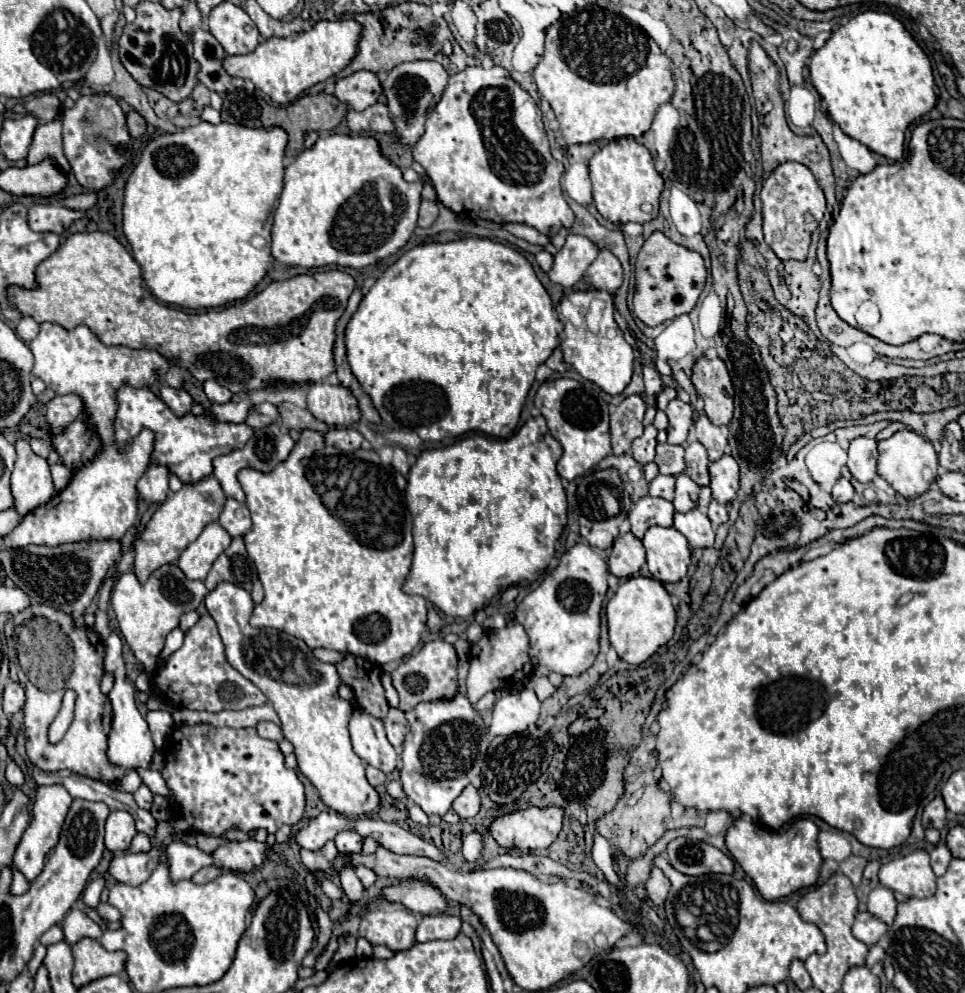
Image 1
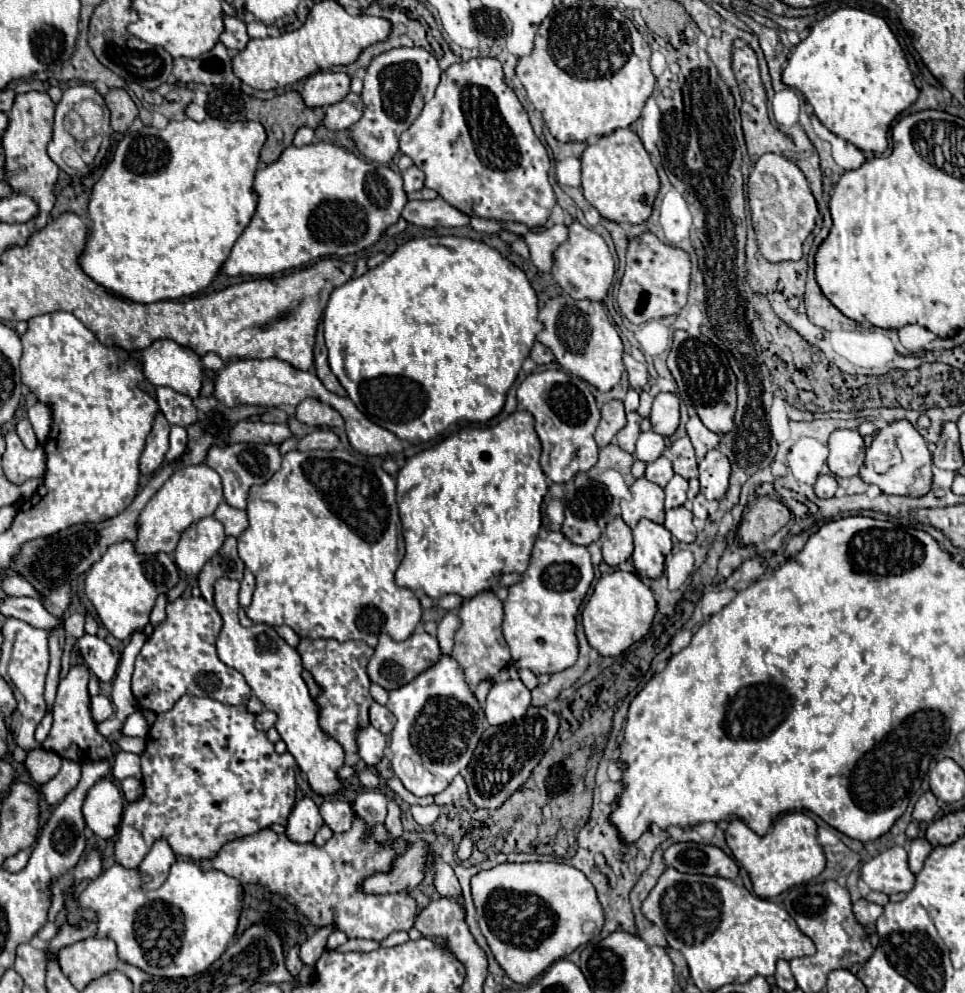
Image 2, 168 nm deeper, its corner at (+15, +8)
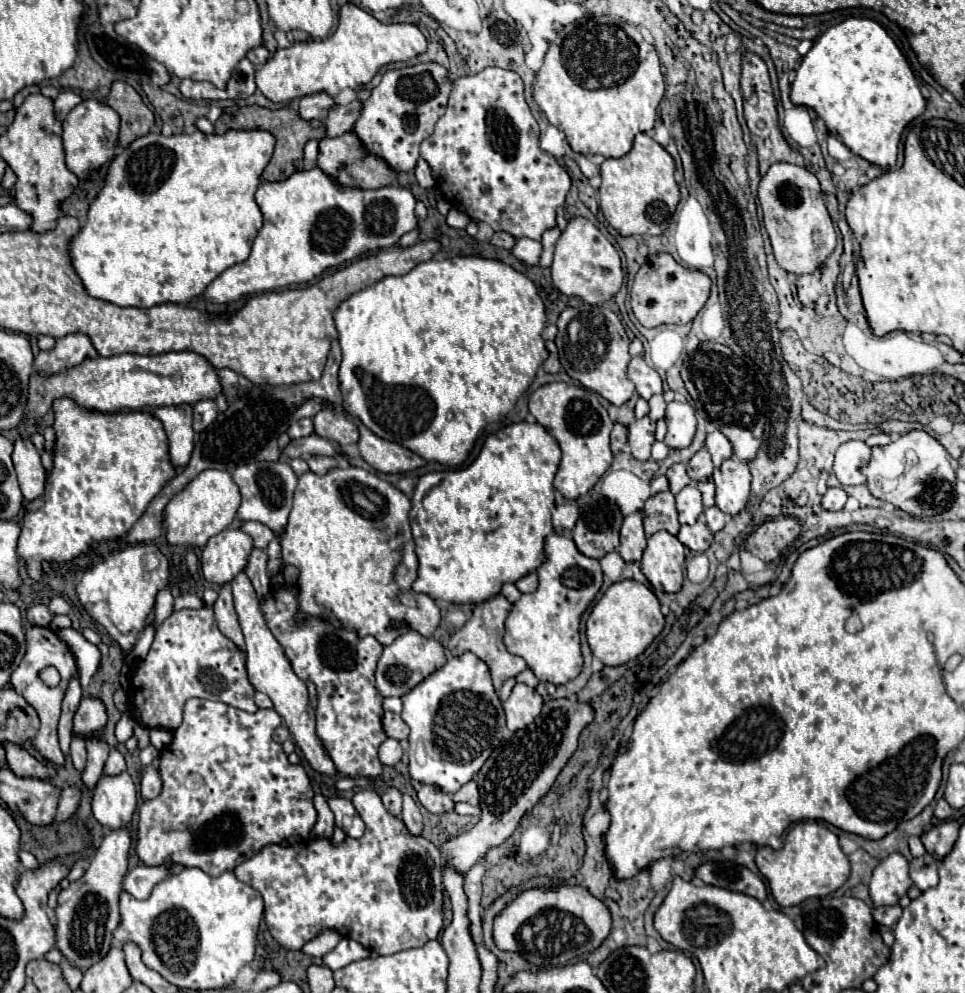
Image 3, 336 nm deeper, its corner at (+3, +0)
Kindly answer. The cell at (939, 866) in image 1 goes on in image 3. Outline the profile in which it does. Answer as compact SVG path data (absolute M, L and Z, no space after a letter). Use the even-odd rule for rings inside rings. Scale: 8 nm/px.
M925 853L923 857L913 859L909 863L909 875L911 875L915 887L919 887L921 891L935 887L937 881L939 881L937 865L939 865L939 861L933 855L929 855L929 853Z

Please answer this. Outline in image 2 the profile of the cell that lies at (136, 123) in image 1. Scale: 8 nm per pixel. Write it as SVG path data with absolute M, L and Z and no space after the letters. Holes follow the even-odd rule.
M109 89L109 93L105 95L105 103L111 111L111 129L117 133L127 131L139 115L133 99L123 89Z

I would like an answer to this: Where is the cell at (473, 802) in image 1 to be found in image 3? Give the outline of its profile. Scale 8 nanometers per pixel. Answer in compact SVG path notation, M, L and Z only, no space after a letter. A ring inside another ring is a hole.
M469 781L467 785L463 785L457 793L451 795L451 799L457 803L457 801L465 801L469 805L479 805L479 791L477 791L477 783L475 781Z

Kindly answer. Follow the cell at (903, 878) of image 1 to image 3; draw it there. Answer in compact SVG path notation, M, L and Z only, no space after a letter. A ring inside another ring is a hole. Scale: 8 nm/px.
M891 853L873 869L869 893L875 907L897 905L899 899L907 895L909 887L913 887L909 877L909 861L901 853Z

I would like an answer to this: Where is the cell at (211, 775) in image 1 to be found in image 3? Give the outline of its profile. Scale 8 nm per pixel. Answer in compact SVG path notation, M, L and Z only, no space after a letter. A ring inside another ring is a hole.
M189 699L185 703L183 723L173 731L173 741L159 753L159 775L163 789L157 799L139 807L137 855L145 865L161 865L165 861L183 867L197 867L209 875L221 875L253 857L263 845L281 843L291 835L309 837L317 821L313 793L303 765L291 765L287 755L273 739L281 717L275 709L259 709L255 713L237 707Z

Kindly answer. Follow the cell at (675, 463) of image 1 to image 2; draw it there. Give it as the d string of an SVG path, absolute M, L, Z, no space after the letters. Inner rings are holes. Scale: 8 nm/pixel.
M653 431L639 435L639 439L637 439L637 451L635 451L637 459L651 463L653 459L661 457L663 451L665 451L665 439L661 435L657 435Z

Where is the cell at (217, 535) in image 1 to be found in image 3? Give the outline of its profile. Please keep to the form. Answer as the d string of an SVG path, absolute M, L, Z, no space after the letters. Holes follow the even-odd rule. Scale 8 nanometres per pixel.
M225 529L213 535L201 553L201 571L205 581L223 585L247 565L253 539L241 529Z

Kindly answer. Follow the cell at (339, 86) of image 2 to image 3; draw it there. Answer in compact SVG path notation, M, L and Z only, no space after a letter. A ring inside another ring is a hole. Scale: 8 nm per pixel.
M315 93L315 95L307 95L299 101L299 115L303 119L319 119L323 121L325 115L329 113L329 107L335 107L335 99L327 93Z

